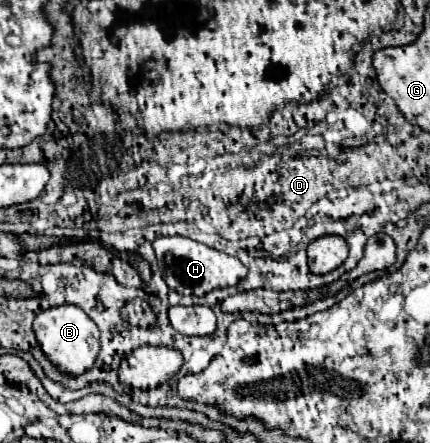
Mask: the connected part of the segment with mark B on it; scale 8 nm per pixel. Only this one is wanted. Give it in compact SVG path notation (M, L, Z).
M76 305L52 307L48 311L42 311L34 319L34 333L36 333L36 341L38 341L40 349L44 351L46 359L58 371L62 371L62 373L66 373L70 377L78 377L78 375L86 373L88 369L92 369L92 365L96 363L96 357L100 353L100 333L98 333L98 327Z

